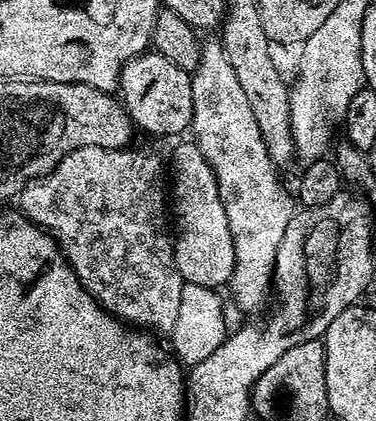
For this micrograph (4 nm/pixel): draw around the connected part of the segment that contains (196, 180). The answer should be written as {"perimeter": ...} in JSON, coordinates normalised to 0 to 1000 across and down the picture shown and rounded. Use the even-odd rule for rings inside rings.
{"perimeter":[[[511,333],[476,340],[460,356],[455,508],[465,520],[460,606],[484,672],[596,682],[625,637],[625,584],[593,480],[582,475],[572,409]]]}

